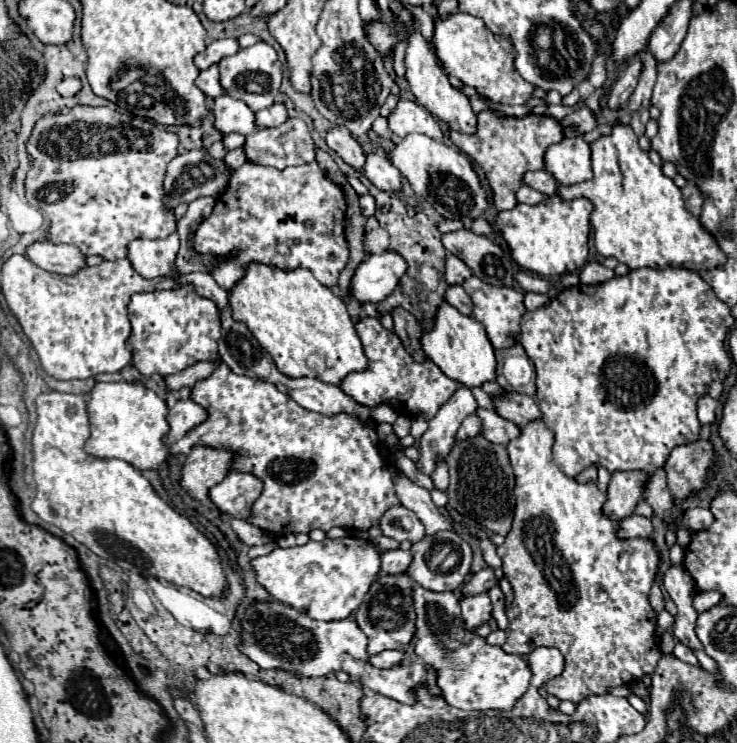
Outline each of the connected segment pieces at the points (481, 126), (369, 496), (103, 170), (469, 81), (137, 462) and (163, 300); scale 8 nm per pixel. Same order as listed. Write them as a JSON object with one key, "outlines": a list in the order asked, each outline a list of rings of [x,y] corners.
{"outlines":[[[[492,109],[478,113],[476,133],[466,135],[450,129],[450,141],[464,151],[476,165],[482,167],[488,185],[492,189],[492,201],[498,211],[516,207],[516,191],[526,171],[544,169],[544,151],[564,139],[562,125],[548,115],[526,115],[526,117],[498,117]]],[[[220,361],[210,377],[194,383],[190,399],[202,405],[208,413],[206,421],[188,433],[192,443],[230,451],[234,455],[231,471],[252,473],[264,483],[264,491],[252,505],[252,517],[248,523],[270,535],[284,537],[290,533],[310,533],[312,529],[330,531],[332,527],[368,529],[378,525],[382,513],[398,503],[394,493],[396,469],[392,463],[388,467],[388,459],[382,457],[376,429],[362,425],[354,415],[338,413],[326,417],[308,411],[274,383],[236,375],[224,361]]],[[[74,105],[66,113],[48,113],[46,117],[40,117],[32,129],[32,135],[28,139],[28,155],[32,159],[32,167],[26,175],[26,197],[32,205],[38,205],[46,217],[50,219],[50,241],[54,243],[72,243],[76,245],[82,255],[100,255],[108,261],[114,259],[124,259],[126,257],[126,247],[134,239],[164,239],[170,233],[176,231],[176,219],[172,211],[164,211],[162,197],[164,197],[164,173],[168,161],[172,161],[178,155],[178,135],[172,131],[166,131],[162,125],[150,121],[150,119],[140,119],[132,117],[130,113],[120,113],[110,107],[90,107],[90,105]]],[[[462,11],[438,17],[434,21],[432,43],[436,57],[448,75],[458,77],[464,85],[474,87],[480,95],[492,99],[494,103],[522,105],[532,97],[536,89],[528,81],[522,81],[520,73],[514,69],[514,49],[510,49],[510,41],[494,37],[494,33],[490,33],[490,29],[486,29],[478,17],[470,17]]],[[[98,383],[90,391],[88,419],[90,419],[90,439],[86,441],[86,453],[100,459],[122,459],[140,471],[158,469],[168,457],[168,447],[164,443],[168,421],[168,405],[152,389],[142,383]]],[[[182,285],[168,291],[136,293],[128,303],[132,333],[126,347],[132,351],[132,365],[144,375],[154,373],[166,377],[178,373],[198,361],[218,361],[220,313],[214,301],[196,293],[194,285]]]]}

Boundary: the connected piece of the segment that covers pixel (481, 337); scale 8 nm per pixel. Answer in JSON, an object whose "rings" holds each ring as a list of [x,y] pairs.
{"rings":[[[442,301],[436,315],[432,329],[422,331],[420,335],[422,349],[428,359],[432,359],[446,377],[468,385],[468,387],[480,387],[484,381],[494,381],[496,379],[496,359],[494,359],[494,347],[490,345],[486,331],[482,325],[468,315],[462,315],[456,307],[450,303]]]}

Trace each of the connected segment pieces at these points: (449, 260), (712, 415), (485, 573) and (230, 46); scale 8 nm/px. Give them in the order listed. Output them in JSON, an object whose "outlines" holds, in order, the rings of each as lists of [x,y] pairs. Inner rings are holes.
{"outlines":[[[[448,255],[444,263],[446,263],[446,267],[444,267],[444,281],[448,285],[460,285],[464,279],[468,279],[472,275],[468,265],[462,259],[454,257],[454,255]]],[[[702,395],[698,399],[698,419],[702,425],[708,425],[716,419],[716,401],[710,395]]],[[[488,567],[488,569],[482,569],[482,571],[478,571],[478,573],[474,573],[468,581],[466,581],[466,585],[462,587],[462,593],[466,593],[466,597],[468,595],[478,595],[478,593],[486,593],[492,585],[496,583],[496,577],[494,577],[494,571]]],[[[218,39],[218,41],[212,41],[202,53],[198,53],[194,57],[194,63],[198,69],[208,69],[210,65],[218,63],[222,57],[234,55],[238,49],[240,45],[236,39]]]]}

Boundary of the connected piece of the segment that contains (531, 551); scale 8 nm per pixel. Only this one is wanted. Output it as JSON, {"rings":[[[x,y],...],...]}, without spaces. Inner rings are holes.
{"rings":[[[534,419],[534,421],[526,423],[520,429],[520,435],[514,441],[510,441],[506,445],[506,451],[508,451],[508,457],[510,457],[510,465],[512,465],[514,475],[516,475],[516,487],[514,487],[516,509],[514,509],[512,529],[506,535],[506,541],[498,547],[498,555],[502,559],[504,577],[510,581],[510,585],[514,589],[514,603],[512,603],[510,609],[506,609],[506,615],[510,619],[510,625],[506,629],[508,639],[502,645],[502,649],[506,653],[512,653],[512,655],[526,655],[526,653],[534,651],[536,647],[556,647],[564,655],[566,667],[564,667],[564,671],[558,677],[554,677],[554,679],[550,679],[546,683],[546,691],[548,691],[548,695],[554,695],[560,701],[562,699],[568,699],[572,703],[580,703],[588,695],[600,695],[600,693],[606,693],[608,687],[622,687],[622,685],[628,685],[632,681],[642,679],[646,673],[650,673],[650,675],[654,673],[656,663],[660,659],[660,639],[654,637],[656,613],[654,613],[654,609],[648,603],[648,593],[652,589],[652,583],[654,583],[654,577],[656,577],[656,571],[658,571],[658,547],[656,547],[656,543],[652,539],[642,539],[642,537],[636,537],[636,539],[618,539],[616,537],[618,521],[606,519],[602,515],[602,505],[606,503],[606,493],[602,493],[598,489],[596,481],[580,483],[574,477],[566,477],[558,469],[558,465],[554,463],[554,459],[552,459],[552,441],[554,441],[554,433],[546,427],[546,423],[542,419]]]}

